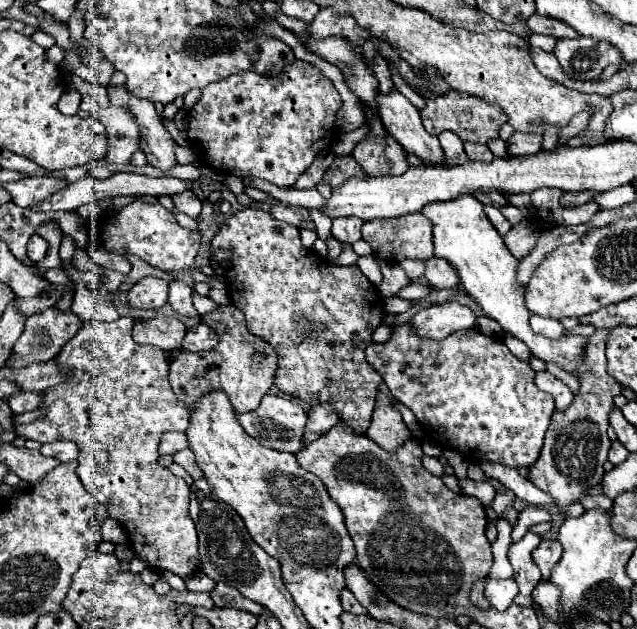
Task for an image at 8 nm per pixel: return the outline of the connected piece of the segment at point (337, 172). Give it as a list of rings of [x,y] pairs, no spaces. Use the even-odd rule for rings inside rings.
[[[337,156],[333,160],[333,164],[327,168],[323,180],[331,186],[331,188],[337,188],[339,184],[343,184],[347,178],[363,178],[367,176],[363,172],[363,168],[359,168],[359,164],[355,162],[353,156]]]

